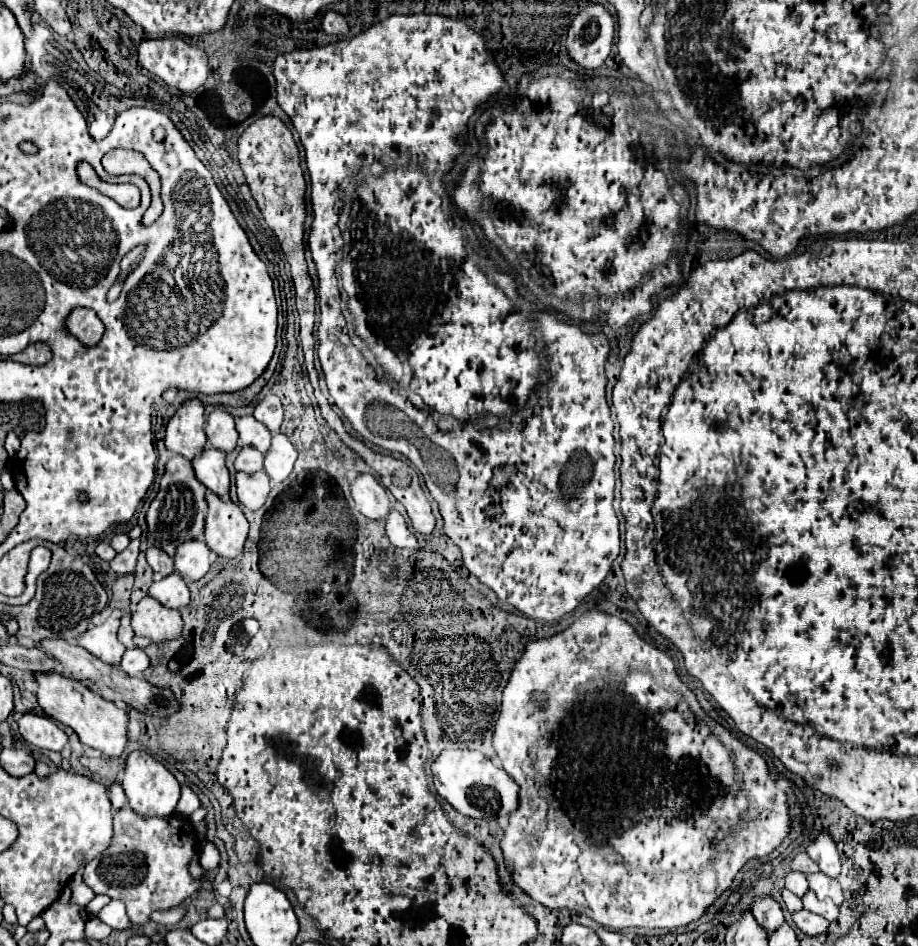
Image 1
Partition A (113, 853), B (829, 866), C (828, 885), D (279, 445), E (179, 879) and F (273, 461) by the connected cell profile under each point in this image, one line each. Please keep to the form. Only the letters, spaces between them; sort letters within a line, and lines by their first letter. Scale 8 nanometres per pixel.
A E
B
C
D F

